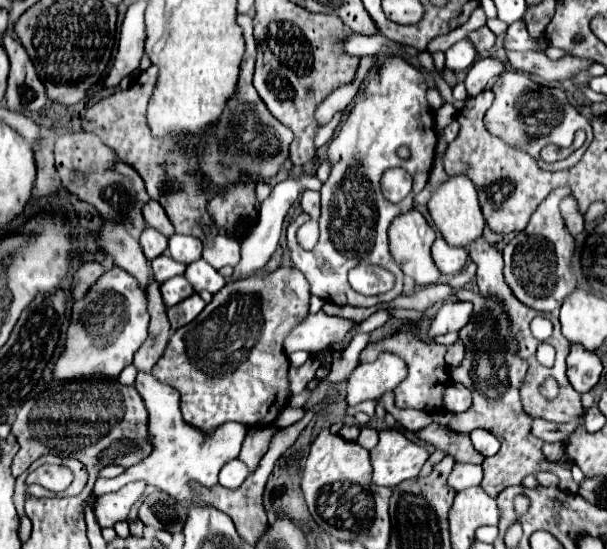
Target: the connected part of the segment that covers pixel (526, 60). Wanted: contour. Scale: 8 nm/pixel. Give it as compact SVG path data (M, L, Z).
M507 52L509 66L517 72L535 74L543 80L567 80L571 70L579 70L579 66L587 66L587 60L565 56L557 62L549 60L545 54L539 52Z

